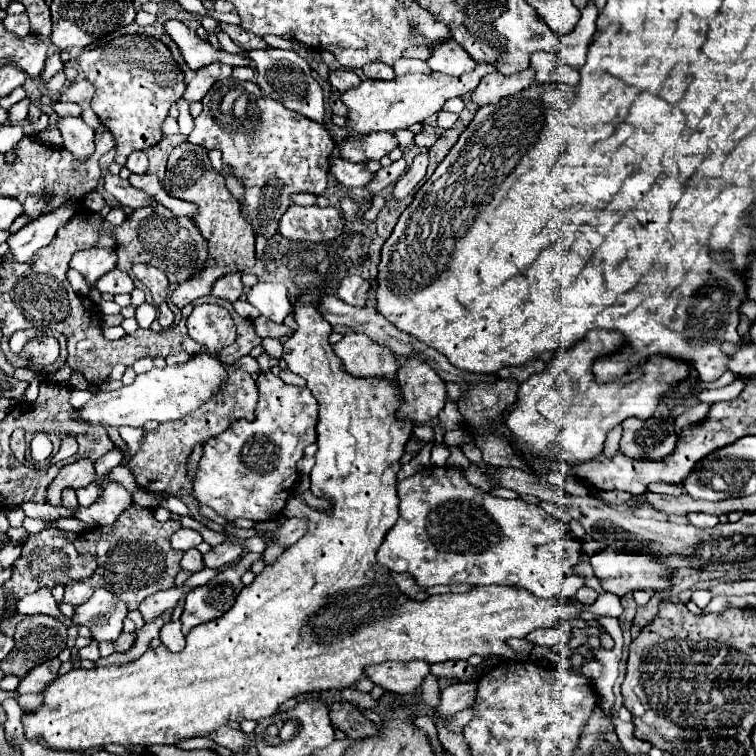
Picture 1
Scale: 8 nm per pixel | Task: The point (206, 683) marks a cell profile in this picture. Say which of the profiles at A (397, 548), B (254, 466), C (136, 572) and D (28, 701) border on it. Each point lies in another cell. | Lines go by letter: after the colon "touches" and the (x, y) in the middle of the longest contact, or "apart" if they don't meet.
A: touches (387, 531)
B: touches (317, 407)
C: apart
D: touches (37, 706)

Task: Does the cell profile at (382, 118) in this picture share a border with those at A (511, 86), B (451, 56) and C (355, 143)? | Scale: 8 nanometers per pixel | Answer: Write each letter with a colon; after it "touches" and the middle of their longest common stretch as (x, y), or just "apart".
A: touches (482, 77)
B: touches (454, 75)
C: touches (372, 131)

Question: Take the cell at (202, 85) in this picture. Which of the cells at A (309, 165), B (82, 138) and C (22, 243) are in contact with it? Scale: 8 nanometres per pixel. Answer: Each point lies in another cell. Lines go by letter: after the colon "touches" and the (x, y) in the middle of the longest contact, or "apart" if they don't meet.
A: touches (212, 85)
B: apart
C: apart

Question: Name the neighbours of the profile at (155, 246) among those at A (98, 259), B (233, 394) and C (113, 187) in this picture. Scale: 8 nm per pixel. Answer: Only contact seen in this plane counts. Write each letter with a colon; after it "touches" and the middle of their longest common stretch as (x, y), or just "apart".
A: touches (117, 256)
B: apart
C: touches (146, 205)

